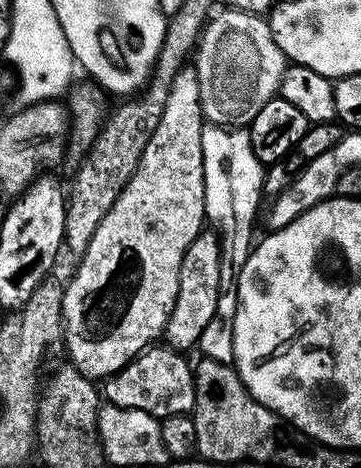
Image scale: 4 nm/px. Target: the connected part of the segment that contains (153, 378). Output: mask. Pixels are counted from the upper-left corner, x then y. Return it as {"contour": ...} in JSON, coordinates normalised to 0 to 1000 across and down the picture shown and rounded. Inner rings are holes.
{"contour":[[[468,739],[416,741],[338,793],[316,799],[285,825],[299,861],[352,874],[402,876],[421,891],[454,897],[474,889],[521,887],[537,878],[543,833],[537,788],[499,750]]]}

